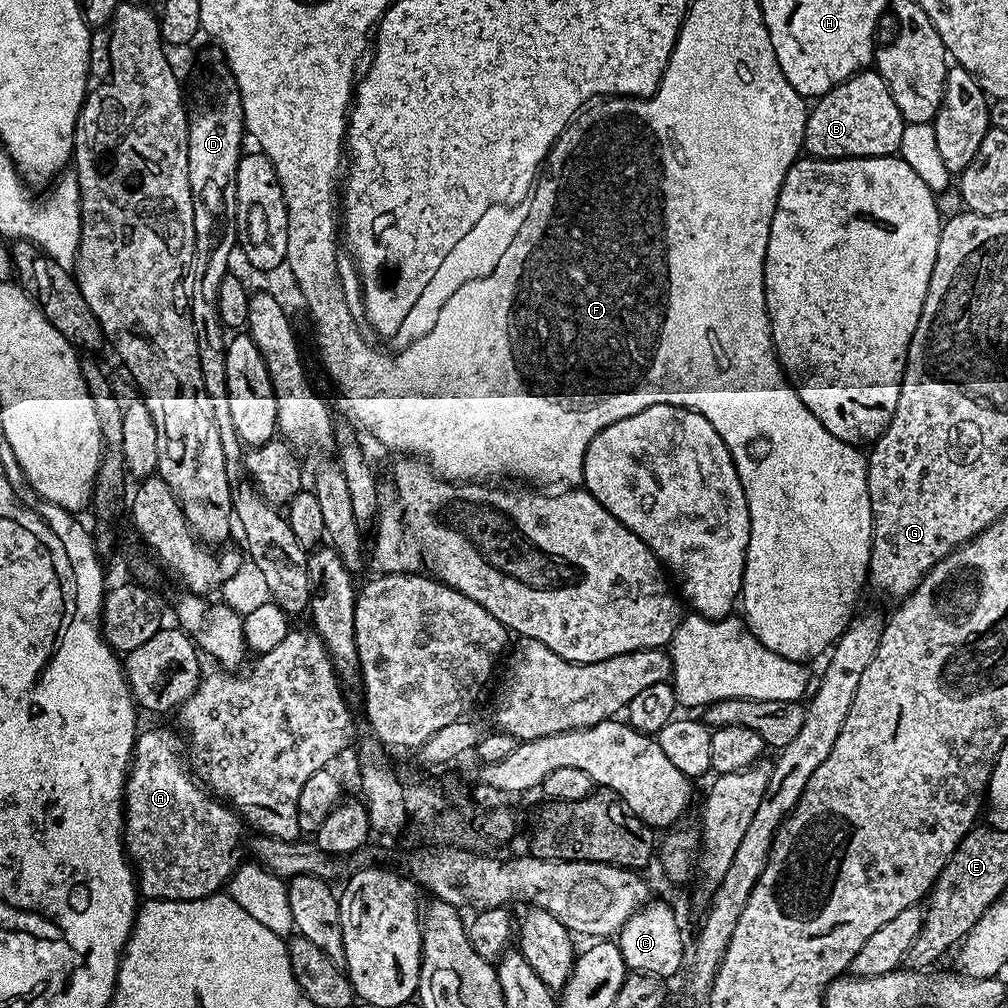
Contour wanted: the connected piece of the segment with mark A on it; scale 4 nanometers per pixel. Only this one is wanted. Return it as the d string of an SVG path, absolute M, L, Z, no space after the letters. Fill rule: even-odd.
M168 728L141 731L132 750L132 763L128 765L124 843L139 895L150 900L193 900L217 895L242 863L240 839L246 831L244 821L189 775L181 753L179 756L172 745L175 740L175 734Z

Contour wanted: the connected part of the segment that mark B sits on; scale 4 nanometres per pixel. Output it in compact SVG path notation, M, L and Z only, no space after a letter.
M875 70L856 72L811 105L803 151L818 160L895 156L900 150L904 125L902 114L880 73Z

